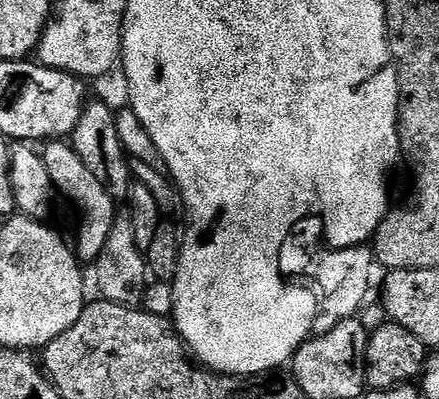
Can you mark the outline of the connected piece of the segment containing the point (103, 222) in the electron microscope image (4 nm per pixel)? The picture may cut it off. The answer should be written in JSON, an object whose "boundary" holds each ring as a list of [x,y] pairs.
{"boundary":[[[50,141],[44,147],[43,157],[47,174],[51,176],[56,193],[60,197],[62,194],[69,201],[69,210],[73,213],[72,249],[82,263],[96,263],[115,221],[115,213],[113,214],[115,199],[109,195],[107,188],[103,188],[103,184],[99,184],[99,180],[95,180],[91,168],[87,168],[87,164],[79,160],[79,152],[75,152],[75,148],[68,141]]]}

